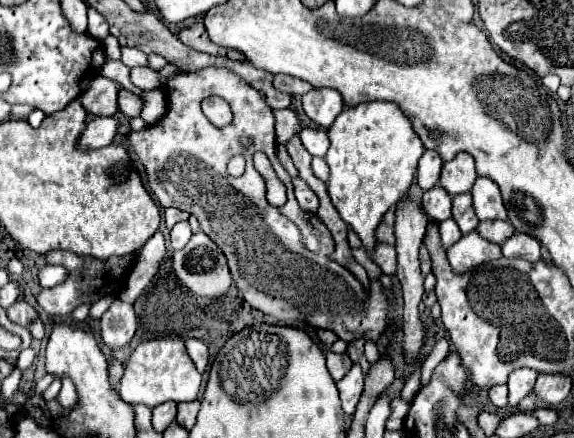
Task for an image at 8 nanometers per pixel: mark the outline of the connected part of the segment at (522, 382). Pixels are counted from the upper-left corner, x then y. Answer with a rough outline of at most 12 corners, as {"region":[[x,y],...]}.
{"region":[[516,368],[508,378],[508,402],[516,406],[536,382],[532,368]]}

